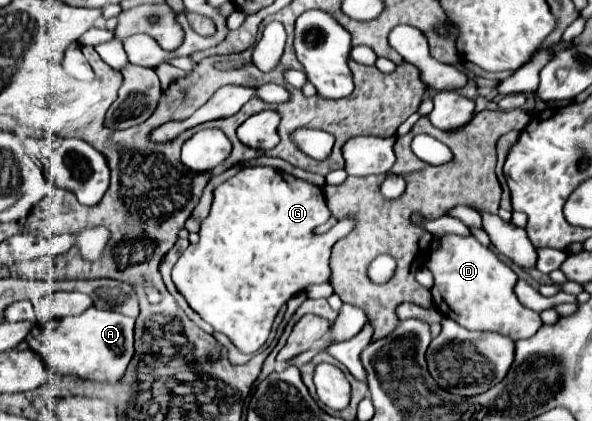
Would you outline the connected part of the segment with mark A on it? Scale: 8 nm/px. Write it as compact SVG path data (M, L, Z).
M87 308L79 316L39 322L29 334L29 348L35 350L55 374L75 374L89 380L119 380L133 356L135 318L111 310Z

